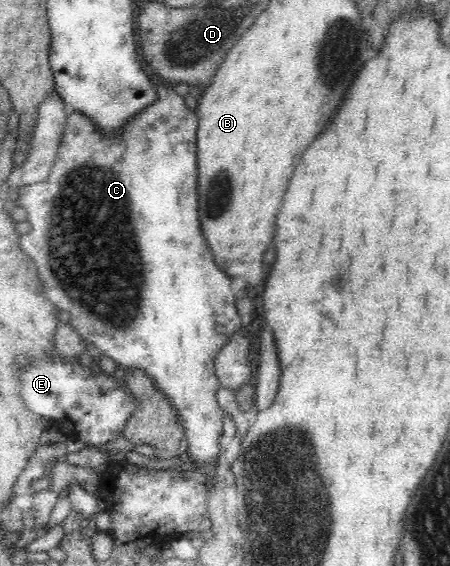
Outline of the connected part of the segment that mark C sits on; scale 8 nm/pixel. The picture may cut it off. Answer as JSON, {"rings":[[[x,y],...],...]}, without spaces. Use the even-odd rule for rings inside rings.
{"rings":[[[158,85],[158,101],[152,103],[150,107],[146,107],[139,116],[132,116],[132,119],[127,122],[128,125],[124,125],[122,131],[114,133],[114,139],[103,139],[103,135],[90,118],[86,118],[80,113],[69,113],[62,143],[56,152],[49,176],[44,181],[18,188],[17,203],[28,212],[27,221],[30,225],[29,232],[19,236],[18,246],[37,267],[43,291],[50,303],[58,311],[67,311],[70,314],[69,323],[83,342],[94,344],[102,353],[101,355],[110,357],[116,363],[116,367],[122,368],[123,371],[130,368],[142,370],[144,374],[148,374],[148,377],[152,378],[156,388],[166,396],[170,406],[176,410],[178,422],[184,430],[184,441],[187,442],[187,448],[182,455],[185,460],[190,460],[195,465],[194,471],[197,473],[197,478],[209,492],[215,486],[217,473],[215,468],[221,449],[219,439],[223,432],[222,420],[227,415],[218,406],[216,400],[216,393],[220,391],[222,385],[215,372],[215,359],[217,354],[224,349],[224,345],[228,345],[228,341],[241,328],[241,325],[240,315],[234,306],[232,288],[230,288],[231,279],[226,276],[226,272],[222,272],[212,262],[212,252],[210,252],[208,242],[202,236],[202,230],[198,224],[199,206],[197,203],[198,194],[196,194],[198,118],[194,111],[186,106],[184,97],[180,96],[176,89],[171,90],[170,87]],[[216,325],[224,325],[226,336],[216,334],[214,331]]]}

